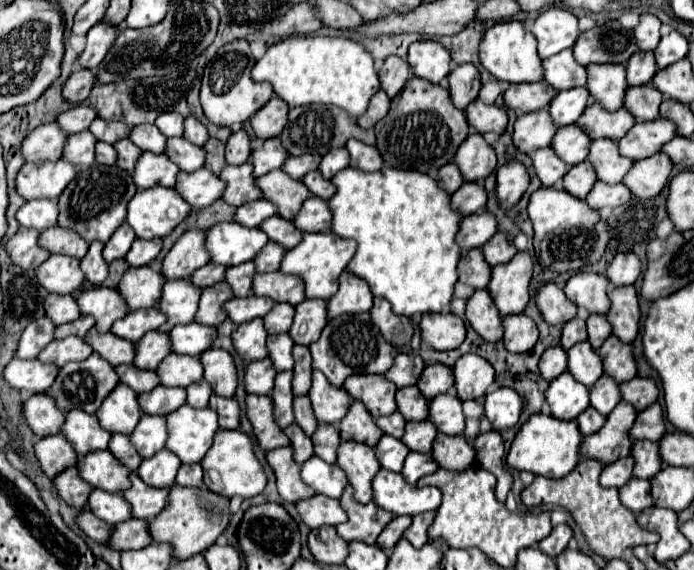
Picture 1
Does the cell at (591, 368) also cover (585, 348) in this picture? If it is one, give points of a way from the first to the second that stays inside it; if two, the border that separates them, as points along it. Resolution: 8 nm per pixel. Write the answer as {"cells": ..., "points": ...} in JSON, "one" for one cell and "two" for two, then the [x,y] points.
{"cells":"one","points":[[589,359]]}

